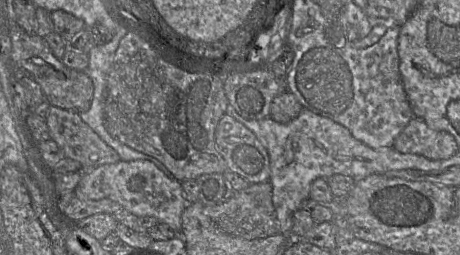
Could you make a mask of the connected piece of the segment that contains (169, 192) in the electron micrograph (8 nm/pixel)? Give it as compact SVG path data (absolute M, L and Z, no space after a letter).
M120 160L117 163L100 165L94 169L85 169L74 192L82 200L109 198L138 217L153 216L157 218L159 223L169 225L180 235L182 213L190 203L184 196L181 183L177 179L169 178L151 161Z

